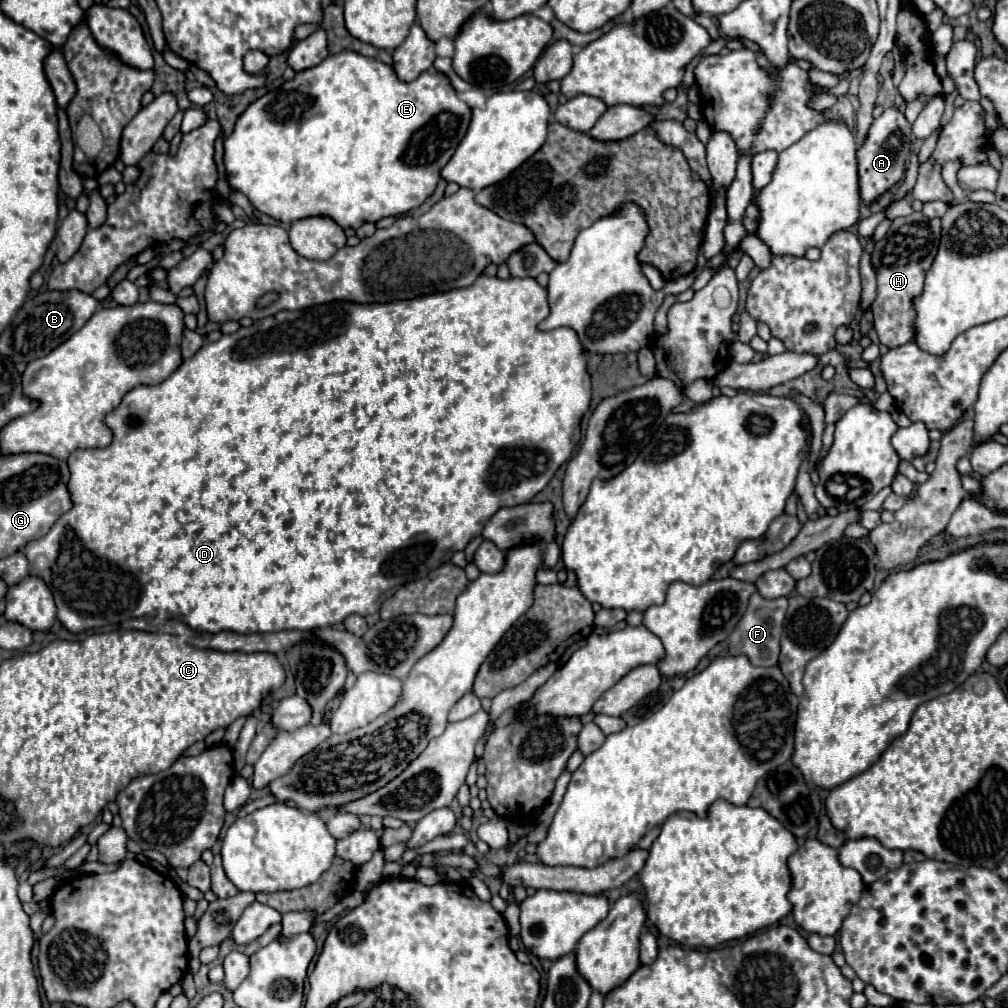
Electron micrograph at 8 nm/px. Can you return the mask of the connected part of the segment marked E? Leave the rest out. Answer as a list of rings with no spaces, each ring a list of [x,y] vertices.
[[[343,50],[339,54],[327,56],[319,66],[313,66],[311,70],[303,70],[295,74],[291,82],[285,82],[279,90],[265,94],[263,98],[255,100],[237,120],[235,130],[231,136],[225,138],[225,170],[229,176],[229,184],[243,192],[249,202],[263,214],[269,214],[271,218],[279,222],[295,222],[299,218],[307,218],[311,214],[327,214],[329,218],[335,218],[339,226],[343,228],[359,228],[363,222],[377,222],[385,216],[401,216],[409,210],[421,206],[433,192],[437,182],[441,180],[441,168],[451,160],[455,154],[459,142],[463,140],[467,128],[471,122],[471,108],[457,98],[455,88],[451,86],[451,80],[437,72],[427,70],[419,78],[411,82],[403,82],[397,78],[393,66],[387,66],[375,58],[361,56],[353,50]]]

